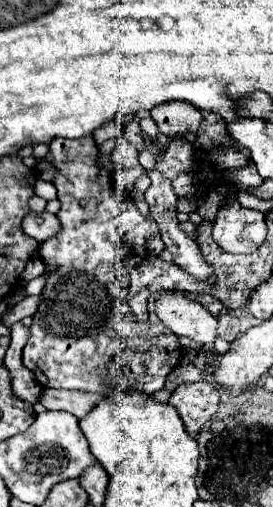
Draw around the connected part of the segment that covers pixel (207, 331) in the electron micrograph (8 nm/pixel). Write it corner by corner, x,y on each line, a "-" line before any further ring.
159,295
155,313
159,321
179,337
189,337
201,345
213,345
217,339
217,319
189,295

